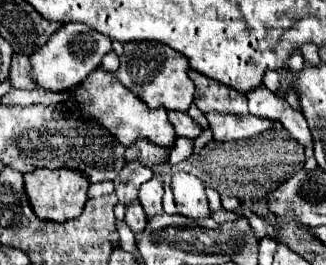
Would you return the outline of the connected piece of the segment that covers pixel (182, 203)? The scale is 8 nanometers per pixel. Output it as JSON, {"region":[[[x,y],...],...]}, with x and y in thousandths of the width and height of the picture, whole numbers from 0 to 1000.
{"region":[[[534,649],[528,657],[528,725],[546,808],[577,823],[638,823],[644,777],[632,747],[632,702],[589,657]]]}

